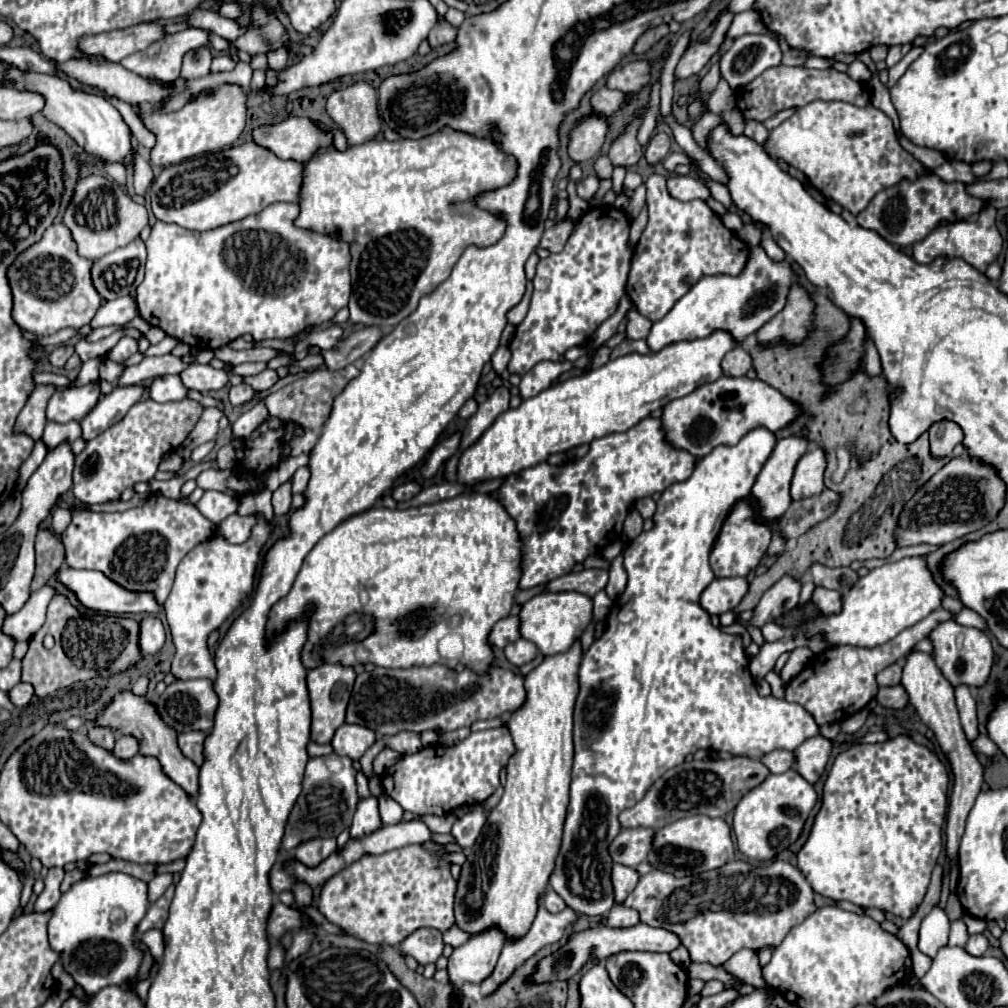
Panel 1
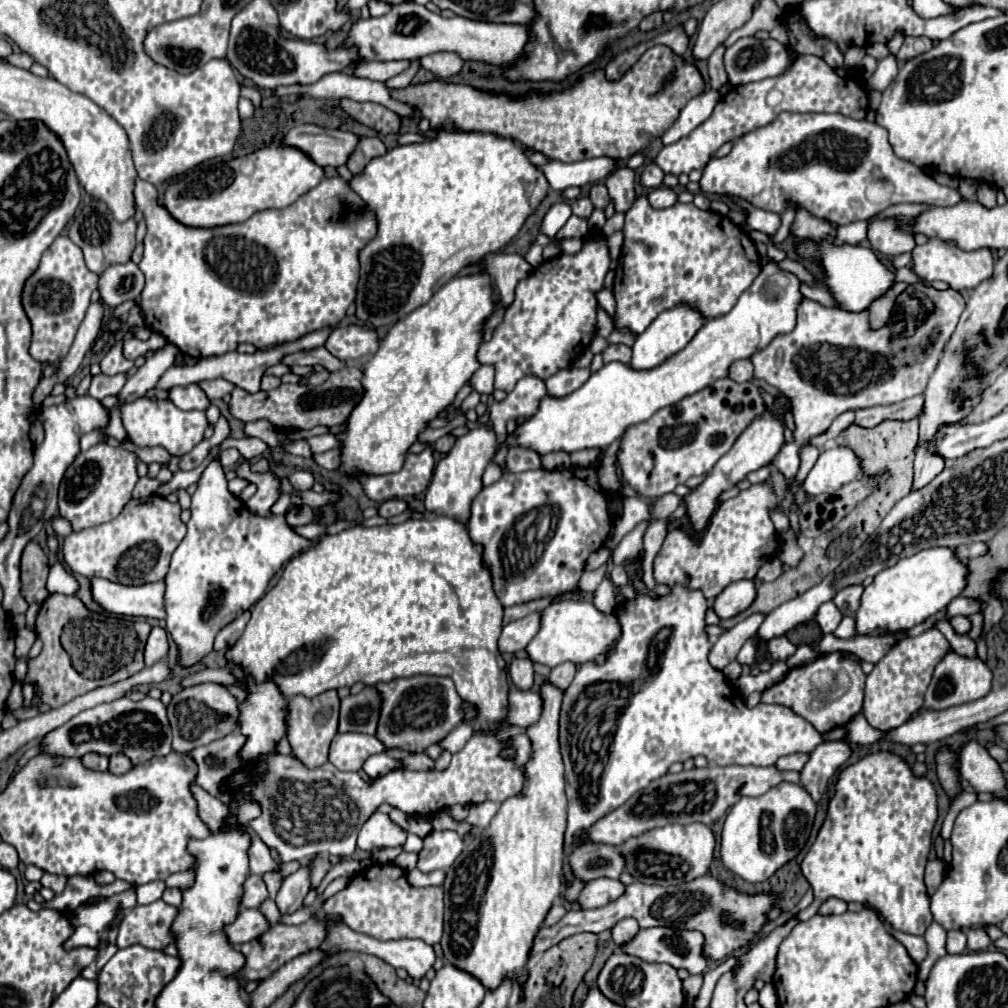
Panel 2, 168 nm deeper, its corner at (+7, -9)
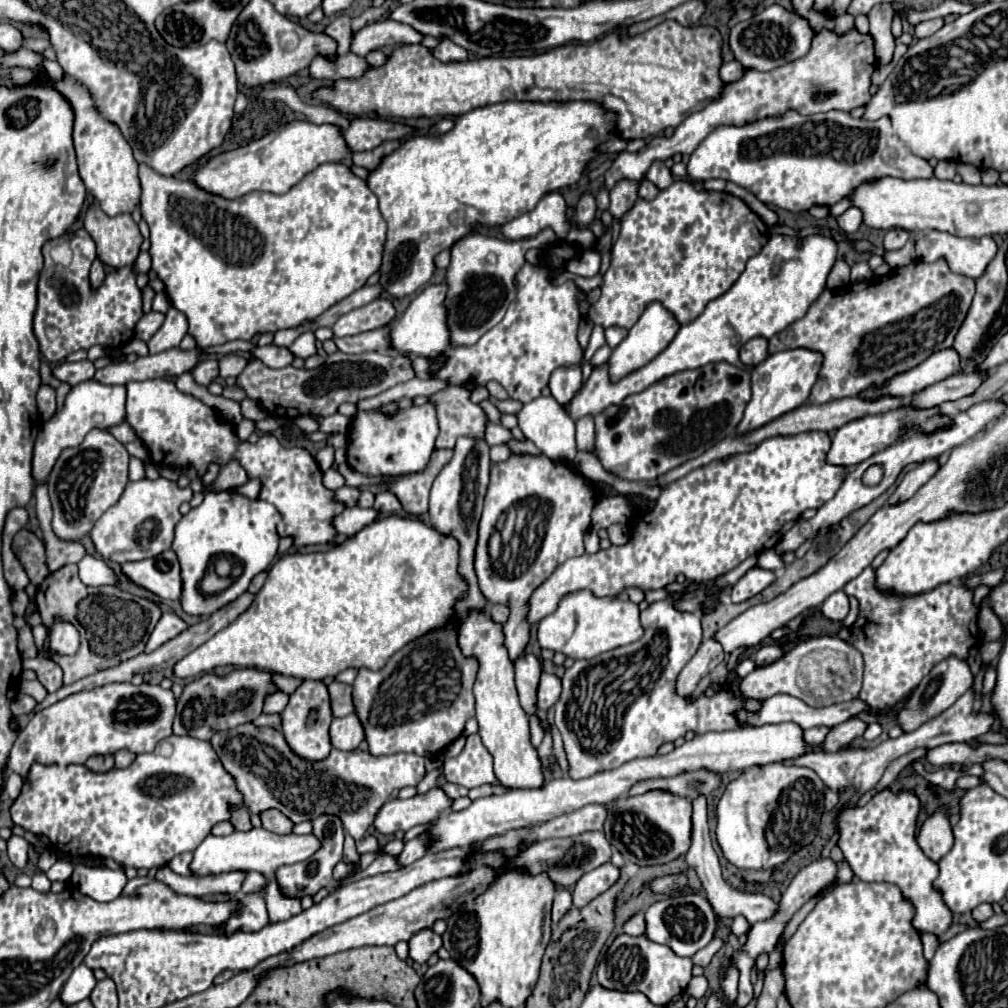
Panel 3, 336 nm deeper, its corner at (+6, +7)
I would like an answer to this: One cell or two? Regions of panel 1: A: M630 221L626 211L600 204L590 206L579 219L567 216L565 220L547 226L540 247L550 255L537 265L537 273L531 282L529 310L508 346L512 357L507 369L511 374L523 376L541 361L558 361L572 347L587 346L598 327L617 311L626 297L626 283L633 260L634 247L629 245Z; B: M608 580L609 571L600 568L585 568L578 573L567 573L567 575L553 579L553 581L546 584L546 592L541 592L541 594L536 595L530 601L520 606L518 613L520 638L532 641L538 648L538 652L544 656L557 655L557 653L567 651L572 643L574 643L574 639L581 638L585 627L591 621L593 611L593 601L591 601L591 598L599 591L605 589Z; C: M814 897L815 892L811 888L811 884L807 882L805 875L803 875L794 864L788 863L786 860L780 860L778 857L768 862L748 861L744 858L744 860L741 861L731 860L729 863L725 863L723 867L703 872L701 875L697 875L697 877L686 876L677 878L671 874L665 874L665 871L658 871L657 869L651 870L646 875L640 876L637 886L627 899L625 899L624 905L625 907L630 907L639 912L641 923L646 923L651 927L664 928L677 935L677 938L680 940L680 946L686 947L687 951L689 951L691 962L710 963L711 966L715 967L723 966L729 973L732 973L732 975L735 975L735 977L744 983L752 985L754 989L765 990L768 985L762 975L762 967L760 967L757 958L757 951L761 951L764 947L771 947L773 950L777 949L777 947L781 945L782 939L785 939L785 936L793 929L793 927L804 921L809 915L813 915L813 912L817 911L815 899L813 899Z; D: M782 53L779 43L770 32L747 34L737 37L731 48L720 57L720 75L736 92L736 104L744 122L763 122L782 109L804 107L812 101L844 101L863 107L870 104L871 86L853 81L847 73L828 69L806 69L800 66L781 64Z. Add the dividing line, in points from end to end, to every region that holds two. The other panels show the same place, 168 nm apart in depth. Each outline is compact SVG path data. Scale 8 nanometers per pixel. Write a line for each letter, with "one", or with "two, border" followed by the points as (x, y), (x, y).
A: two, border (565, 220), (572, 225), (572, 229), (560, 251), (550, 254)
B: two, border (546, 592), (549, 590), (576, 590), (590, 598)
C: two, border (756, 952), (749, 948), (741, 948), (721, 965)
D: two, border (780, 64), (771, 66), (747, 84), (734, 90)

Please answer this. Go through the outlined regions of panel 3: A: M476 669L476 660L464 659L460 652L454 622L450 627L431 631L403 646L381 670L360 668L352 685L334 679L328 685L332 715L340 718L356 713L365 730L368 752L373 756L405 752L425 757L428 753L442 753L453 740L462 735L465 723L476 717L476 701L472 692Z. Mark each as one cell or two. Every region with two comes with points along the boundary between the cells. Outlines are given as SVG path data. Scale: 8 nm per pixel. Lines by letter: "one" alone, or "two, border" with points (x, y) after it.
A: two, border (352, 684), (353, 698), (356, 712)

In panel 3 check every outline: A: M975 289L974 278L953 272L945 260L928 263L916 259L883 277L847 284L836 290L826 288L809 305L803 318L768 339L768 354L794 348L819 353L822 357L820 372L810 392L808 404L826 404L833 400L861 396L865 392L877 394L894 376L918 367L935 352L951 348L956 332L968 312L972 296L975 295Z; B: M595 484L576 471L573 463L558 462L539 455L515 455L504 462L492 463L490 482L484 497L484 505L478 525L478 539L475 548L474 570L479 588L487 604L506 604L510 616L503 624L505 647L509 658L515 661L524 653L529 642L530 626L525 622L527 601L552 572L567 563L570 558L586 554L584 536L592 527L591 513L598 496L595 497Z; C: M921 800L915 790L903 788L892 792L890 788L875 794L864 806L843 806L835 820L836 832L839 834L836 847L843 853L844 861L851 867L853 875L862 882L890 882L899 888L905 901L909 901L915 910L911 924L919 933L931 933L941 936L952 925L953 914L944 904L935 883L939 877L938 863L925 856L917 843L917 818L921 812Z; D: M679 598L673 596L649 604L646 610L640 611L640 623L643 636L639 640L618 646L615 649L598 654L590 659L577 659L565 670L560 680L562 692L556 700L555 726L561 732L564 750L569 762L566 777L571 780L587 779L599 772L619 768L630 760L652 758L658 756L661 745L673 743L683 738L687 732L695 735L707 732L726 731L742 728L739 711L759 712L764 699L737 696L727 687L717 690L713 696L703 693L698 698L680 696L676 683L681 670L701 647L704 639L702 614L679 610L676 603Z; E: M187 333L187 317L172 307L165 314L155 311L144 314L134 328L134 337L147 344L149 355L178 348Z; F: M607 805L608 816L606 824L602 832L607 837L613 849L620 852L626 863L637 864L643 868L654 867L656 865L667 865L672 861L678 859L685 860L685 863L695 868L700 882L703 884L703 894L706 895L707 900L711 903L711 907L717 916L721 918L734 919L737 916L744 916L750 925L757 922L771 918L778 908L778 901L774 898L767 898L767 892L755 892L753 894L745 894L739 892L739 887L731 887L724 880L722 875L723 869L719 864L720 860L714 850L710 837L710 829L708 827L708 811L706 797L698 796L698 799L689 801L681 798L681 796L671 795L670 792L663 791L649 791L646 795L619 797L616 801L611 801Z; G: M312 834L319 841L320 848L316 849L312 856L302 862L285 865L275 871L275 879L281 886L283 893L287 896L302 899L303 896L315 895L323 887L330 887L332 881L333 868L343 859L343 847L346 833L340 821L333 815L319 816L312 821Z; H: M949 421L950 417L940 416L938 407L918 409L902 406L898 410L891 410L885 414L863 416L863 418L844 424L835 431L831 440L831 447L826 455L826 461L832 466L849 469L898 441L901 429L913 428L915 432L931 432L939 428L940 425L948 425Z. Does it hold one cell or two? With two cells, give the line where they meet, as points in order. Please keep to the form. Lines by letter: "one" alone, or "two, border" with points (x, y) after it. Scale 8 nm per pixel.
A: one
B: one
C: one
D: one
E: two, border (164, 314), (164, 320), (161, 325), (145, 342)
F: two, border (692, 801), (692, 832), (689, 850), (685, 854), (685, 859)
G: one
H: one

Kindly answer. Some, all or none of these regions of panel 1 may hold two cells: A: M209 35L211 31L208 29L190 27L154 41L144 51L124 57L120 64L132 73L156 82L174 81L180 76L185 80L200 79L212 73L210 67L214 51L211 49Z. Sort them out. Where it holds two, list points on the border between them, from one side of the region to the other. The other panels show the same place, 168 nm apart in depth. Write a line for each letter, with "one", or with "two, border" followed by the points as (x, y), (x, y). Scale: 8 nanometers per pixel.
A: two, border (210, 49), (207, 46), (200, 46), (189, 50), (182, 58), (180, 75)

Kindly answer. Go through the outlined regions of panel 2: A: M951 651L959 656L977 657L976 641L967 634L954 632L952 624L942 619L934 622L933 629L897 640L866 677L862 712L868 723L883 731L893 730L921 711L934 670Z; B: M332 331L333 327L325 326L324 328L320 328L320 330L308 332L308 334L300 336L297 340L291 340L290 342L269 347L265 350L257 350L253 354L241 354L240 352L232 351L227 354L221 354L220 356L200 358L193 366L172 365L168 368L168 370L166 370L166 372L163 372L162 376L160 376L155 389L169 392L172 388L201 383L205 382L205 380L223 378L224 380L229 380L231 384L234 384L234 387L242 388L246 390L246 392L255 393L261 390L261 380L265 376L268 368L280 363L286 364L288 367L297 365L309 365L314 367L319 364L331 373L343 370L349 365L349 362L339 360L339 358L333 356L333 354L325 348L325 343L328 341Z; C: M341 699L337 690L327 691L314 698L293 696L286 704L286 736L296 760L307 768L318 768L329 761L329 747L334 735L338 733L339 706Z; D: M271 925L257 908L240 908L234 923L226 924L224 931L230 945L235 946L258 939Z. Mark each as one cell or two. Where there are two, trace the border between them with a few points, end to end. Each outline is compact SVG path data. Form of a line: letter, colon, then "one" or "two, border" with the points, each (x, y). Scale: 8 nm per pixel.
A: two, border (933, 628), (936, 628), (944, 636), (952, 650)
B: two, border (324, 346), (319, 345), (307, 350), (290, 353), (282, 359), (283, 362)
C: one
D: one

